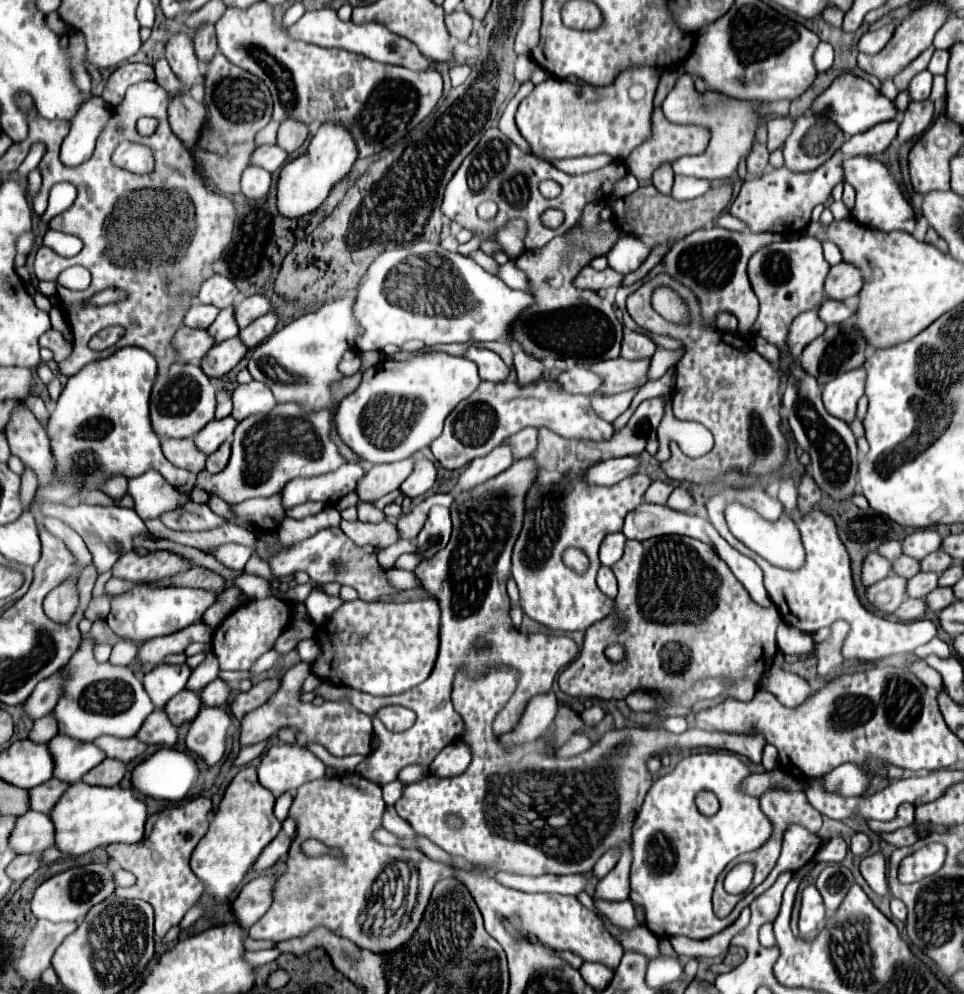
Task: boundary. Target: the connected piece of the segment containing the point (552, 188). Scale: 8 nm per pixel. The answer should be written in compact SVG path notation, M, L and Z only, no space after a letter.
M553 180L541 182L539 184L539 190L541 190L541 194L546 198L555 198L561 194L561 186L557 182L553 182Z

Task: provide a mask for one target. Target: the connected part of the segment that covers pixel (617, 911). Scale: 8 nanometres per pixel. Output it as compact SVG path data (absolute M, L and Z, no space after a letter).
M625 900L623 904L599 904L595 902L603 912L609 910L611 914L611 920L615 920L615 924L623 924L623 928L633 928L633 926L639 926L637 918L635 918L635 912L633 912L633 904L629 900Z

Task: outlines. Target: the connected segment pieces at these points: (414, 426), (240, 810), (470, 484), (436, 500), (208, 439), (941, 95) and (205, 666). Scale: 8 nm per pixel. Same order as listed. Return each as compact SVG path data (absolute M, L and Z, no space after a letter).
M443 352L425 354L405 362L385 360L363 372L359 388L343 398L335 422L341 440L371 464L397 462L427 448L443 430L449 412L480 384L475 362Z
M243 768L229 784L225 798L215 812L209 832L201 838L191 856L191 870L205 884L205 894L211 904L225 902L243 882L249 868L255 864L263 848L279 834L281 822L273 814L275 796L257 780L257 770Z
M501 444L497 446L493 452L489 452L489 456L483 456L479 460L473 460L457 478L457 488L467 492L491 478L495 478L497 474L505 472L509 466L513 464L511 460L511 450Z
M433 494L429 496L427 500L423 500L419 506L415 506L409 514L403 514L397 522L397 530L399 530L399 536L405 538L405 540L413 540L419 530L423 528L427 516L429 516L429 510L435 506L435 504L441 504L441 506L449 506L453 502L453 496L451 494Z
M233 416L221 418L221 420L213 420L211 424L207 424L197 436L195 436L195 444L199 444L199 448L203 448L203 452L213 454L225 440L229 440L237 428L237 420Z
M935 76L931 100L935 102L935 112L941 116L943 114L943 106L945 106L945 78L943 76Z
M209 654L203 664L199 664L199 668L193 670L189 682L187 682L187 688L189 690L195 690L195 692L201 692L201 688L207 686L207 682L215 680L219 676L219 666L217 666L217 660L213 654Z

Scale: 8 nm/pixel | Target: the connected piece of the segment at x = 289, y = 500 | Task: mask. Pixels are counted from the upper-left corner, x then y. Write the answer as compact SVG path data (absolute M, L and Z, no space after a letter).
M357 462L343 464L343 468L315 476L315 478L295 478L287 482L281 492L283 508L293 508L295 504L303 504L307 500L319 500L323 504L333 504L349 492L355 492L357 482L363 478L363 468Z

